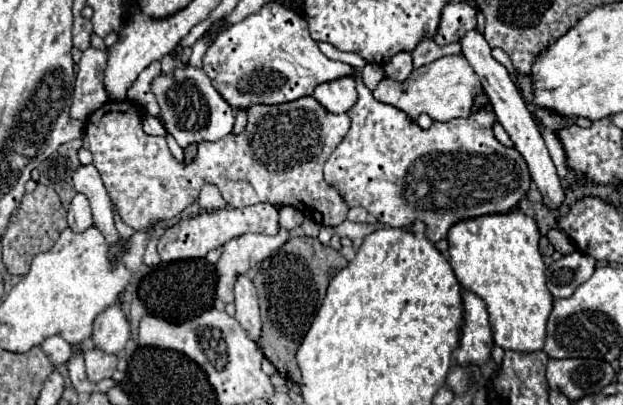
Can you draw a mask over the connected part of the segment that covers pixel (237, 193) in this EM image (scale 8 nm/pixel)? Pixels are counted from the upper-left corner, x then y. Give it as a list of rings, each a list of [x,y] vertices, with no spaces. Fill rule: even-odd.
[[[301,97],[281,105],[251,105],[247,109],[247,127],[239,135],[225,135],[219,141],[201,141],[199,153],[191,163],[177,161],[165,137],[151,137],[143,131],[141,125],[143,113],[131,101],[107,101],[101,109],[97,109],[85,125],[83,147],[93,153],[95,167],[103,179],[103,185],[111,197],[111,201],[119,207],[123,223],[133,229],[149,227],[155,221],[171,221],[185,207],[193,205],[199,197],[203,185],[217,185],[223,199],[231,207],[247,207],[255,203],[271,203],[271,205],[289,205],[299,209],[303,215],[317,219],[321,225],[339,225],[347,217],[347,203],[339,197],[339,193],[325,183],[323,165],[335,147],[343,141],[349,131],[351,119],[347,113],[329,113],[323,105],[319,105],[313,97]]]

